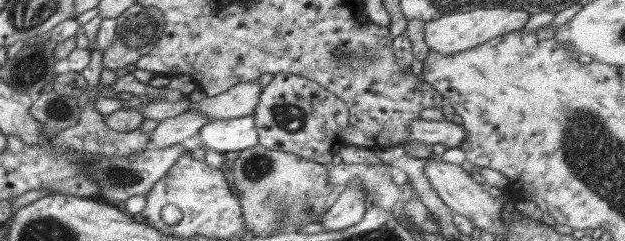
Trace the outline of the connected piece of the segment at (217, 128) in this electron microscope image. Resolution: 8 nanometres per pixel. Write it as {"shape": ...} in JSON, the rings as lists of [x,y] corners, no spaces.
{"shape":[[[253,115],[208,122],[198,134],[204,148],[218,153],[243,151],[258,144]]]}

